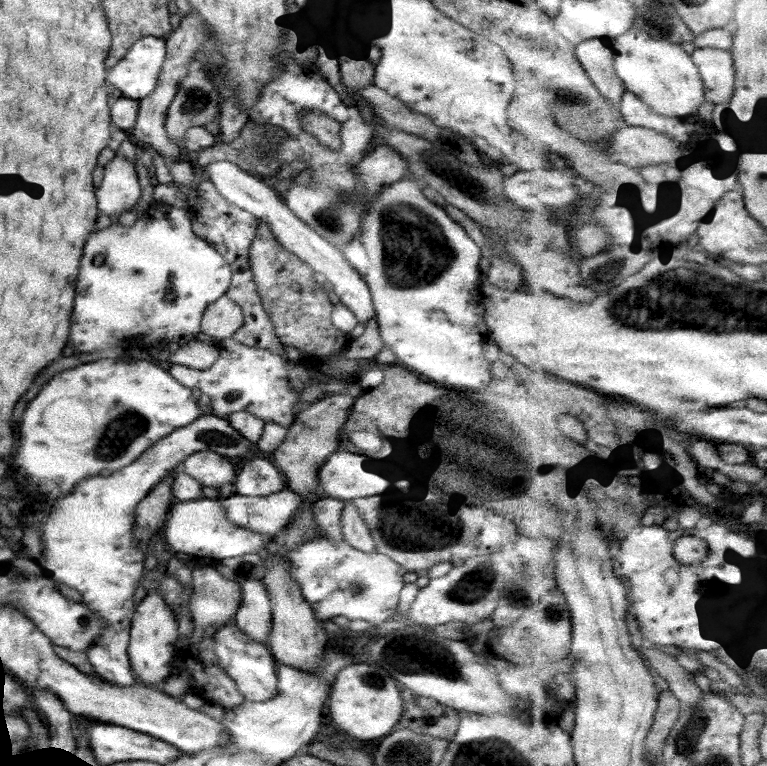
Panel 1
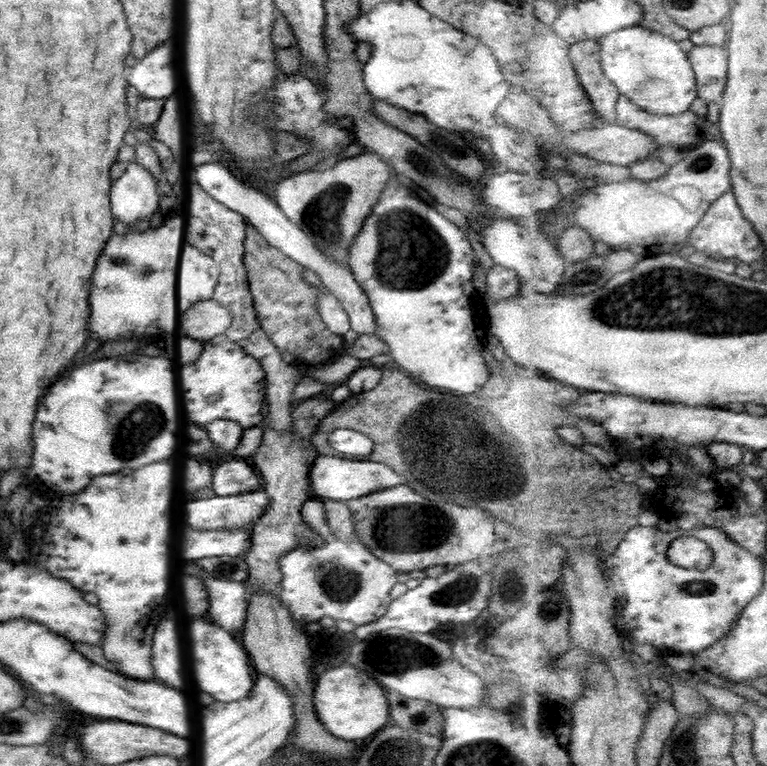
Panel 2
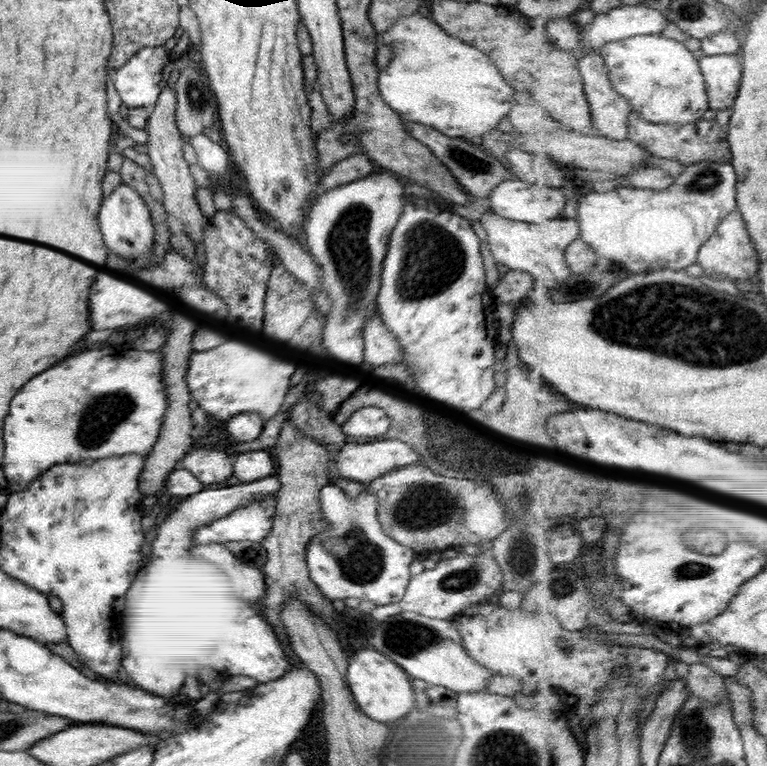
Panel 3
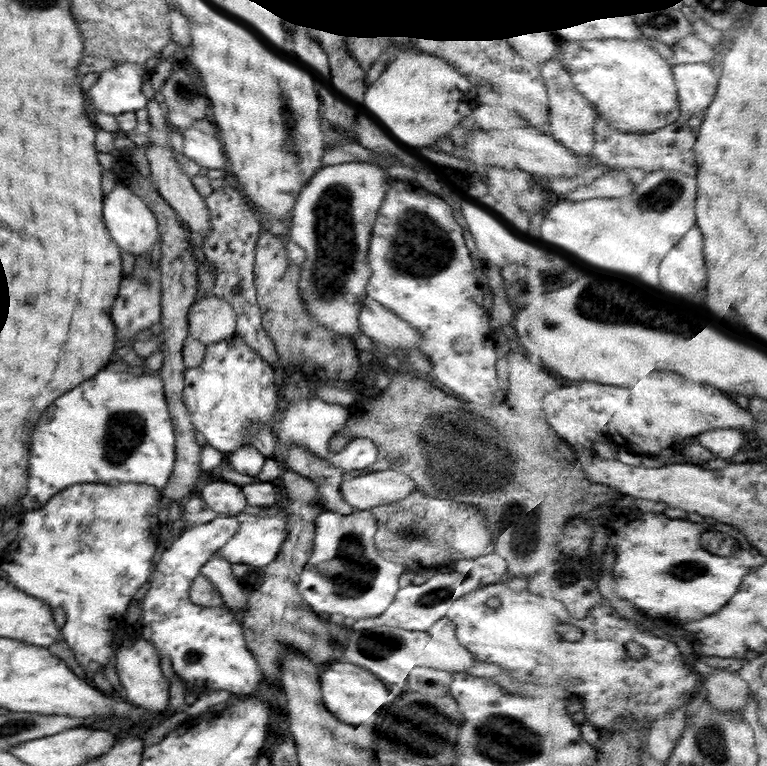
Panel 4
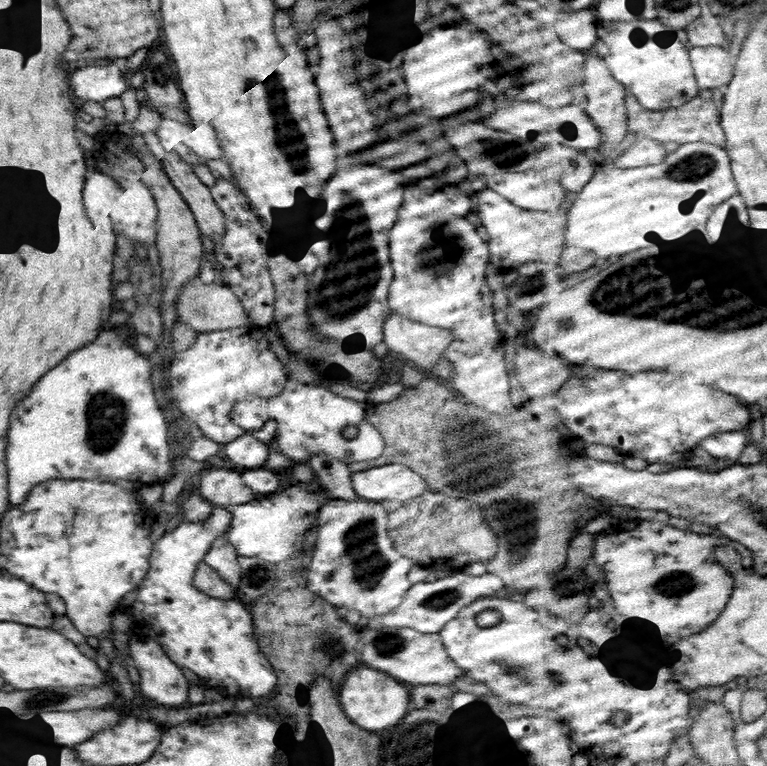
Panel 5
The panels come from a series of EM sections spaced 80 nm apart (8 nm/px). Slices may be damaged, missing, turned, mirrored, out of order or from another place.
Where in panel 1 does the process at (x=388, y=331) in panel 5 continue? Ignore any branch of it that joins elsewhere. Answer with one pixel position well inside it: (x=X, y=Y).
(x=247, y=192)

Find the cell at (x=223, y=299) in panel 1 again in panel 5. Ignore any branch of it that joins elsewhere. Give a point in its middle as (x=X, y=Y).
(x=203, y=308)

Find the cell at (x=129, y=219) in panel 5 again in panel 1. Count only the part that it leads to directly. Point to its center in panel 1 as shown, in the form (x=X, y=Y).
(x=118, y=193)

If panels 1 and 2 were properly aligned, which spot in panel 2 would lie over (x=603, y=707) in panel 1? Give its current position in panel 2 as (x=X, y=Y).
(x=598, y=707)

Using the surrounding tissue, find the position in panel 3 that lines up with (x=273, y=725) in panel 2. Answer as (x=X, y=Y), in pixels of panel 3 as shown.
(x=309, y=703)

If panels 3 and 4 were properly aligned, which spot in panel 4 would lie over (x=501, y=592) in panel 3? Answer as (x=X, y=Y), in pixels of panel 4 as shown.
(x=503, y=582)

